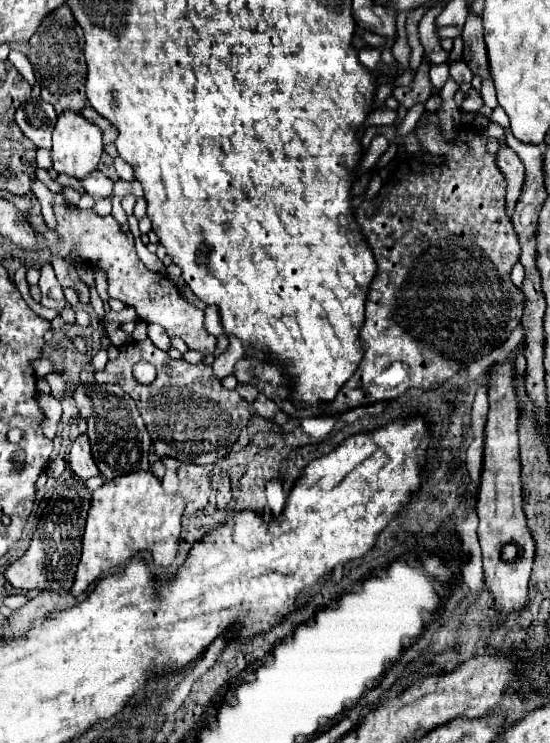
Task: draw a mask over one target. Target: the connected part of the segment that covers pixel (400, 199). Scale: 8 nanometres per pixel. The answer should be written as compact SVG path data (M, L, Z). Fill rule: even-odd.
M467 125L459 129L455 141L445 141L431 129L433 127L425 129L419 139L429 153L443 153L445 165L431 167L425 175L409 175L395 191L365 201L355 209L355 221L375 255L377 273L367 293L365 323L361 327L361 341L365 343L363 361L351 381L347 381L337 397L327 403L327 415L371 405L371 401L395 399L413 387L427 391L433 383L445 383L459 369L493 351L497 343L503 343L507 333L521 323L525 297L509 277L513 265L519 261L521 247L505 215L505 177L495 165L495 155L489 155L485 149L487 137L485 133L475 133L473 127ZM393 361L405 365L409 381L395 389L373 389L375 373L385 371Z

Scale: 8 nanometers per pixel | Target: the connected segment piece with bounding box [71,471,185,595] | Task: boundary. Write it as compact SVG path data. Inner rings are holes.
M151 471L127 473L103 483L95 493L91 493L83 553L71 593L85 593L95 577L101 577L107 567L119 567L139 551L153 553L157 565L171 565L179 545L183 511L185 499L181 495L165 493L161 481Z

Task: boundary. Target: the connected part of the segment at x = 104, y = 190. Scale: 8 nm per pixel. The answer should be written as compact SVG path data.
M91 171L87 177L81 179L85 191L93 197L93 199L105 199L113 193L113 181L109 177L105 177L101 171Z

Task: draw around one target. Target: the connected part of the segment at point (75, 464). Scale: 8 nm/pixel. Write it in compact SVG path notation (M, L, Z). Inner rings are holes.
M79 435L71 447L71 457L69 457L69 465L73 469L73 473L79 479L89 479L89 477L97 477L101 475L93 457L91 457L91 447L87 441L87 435Z

